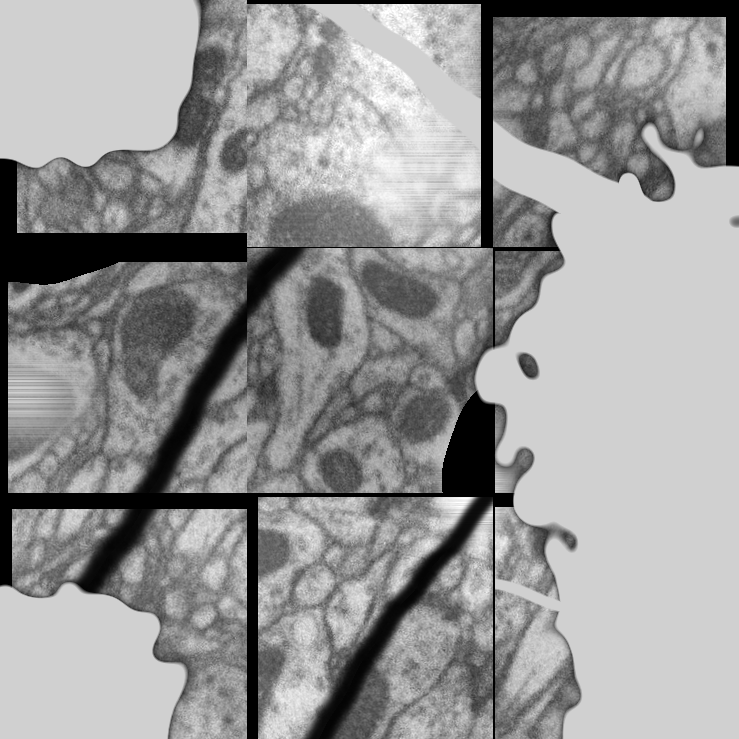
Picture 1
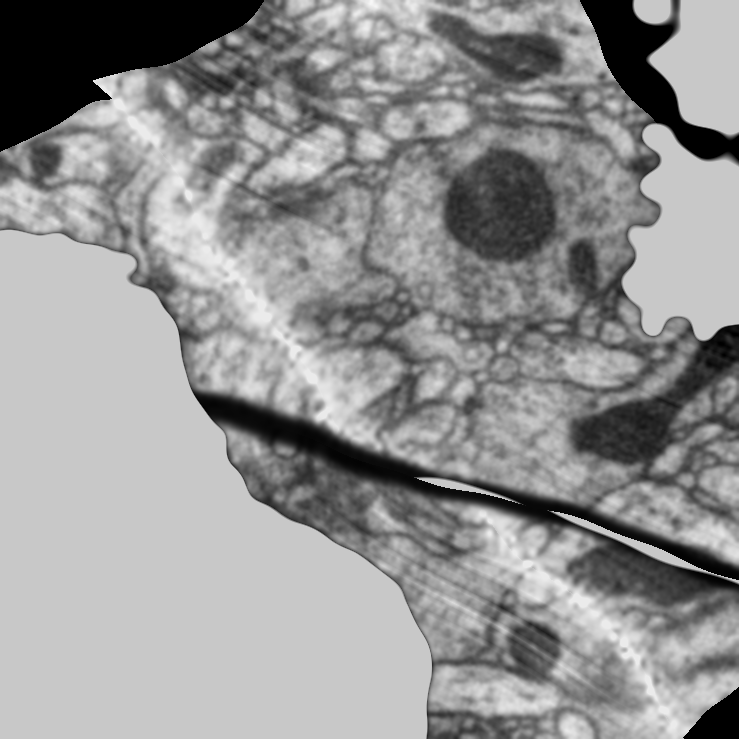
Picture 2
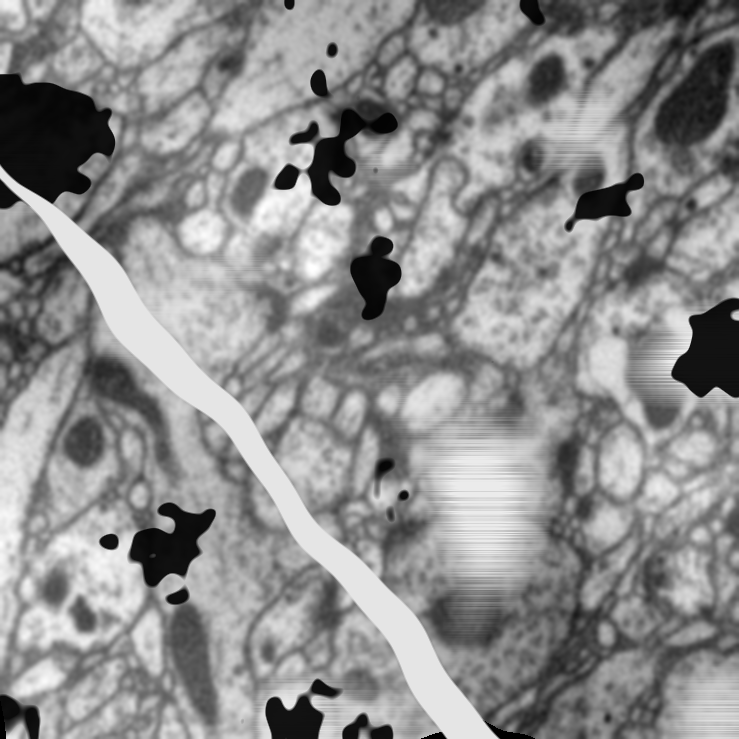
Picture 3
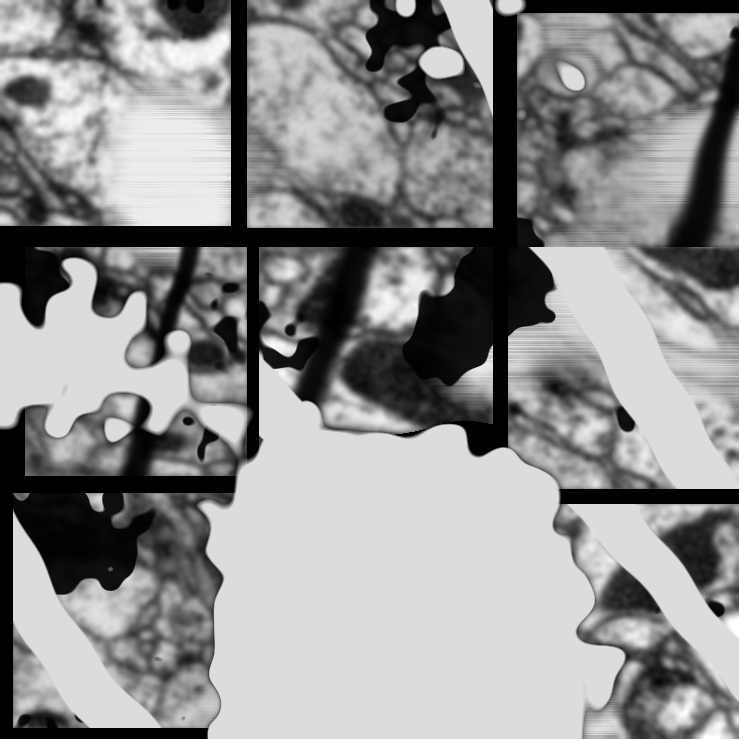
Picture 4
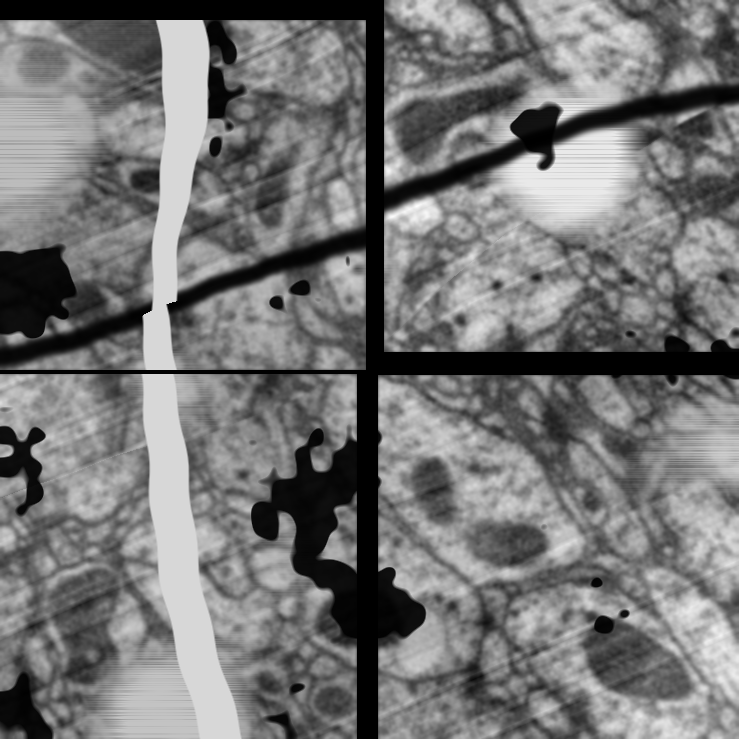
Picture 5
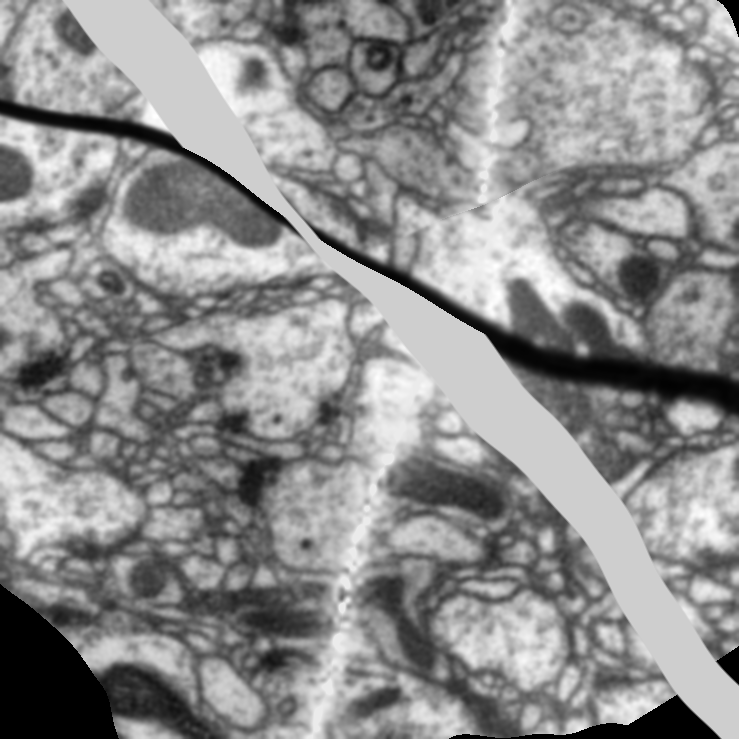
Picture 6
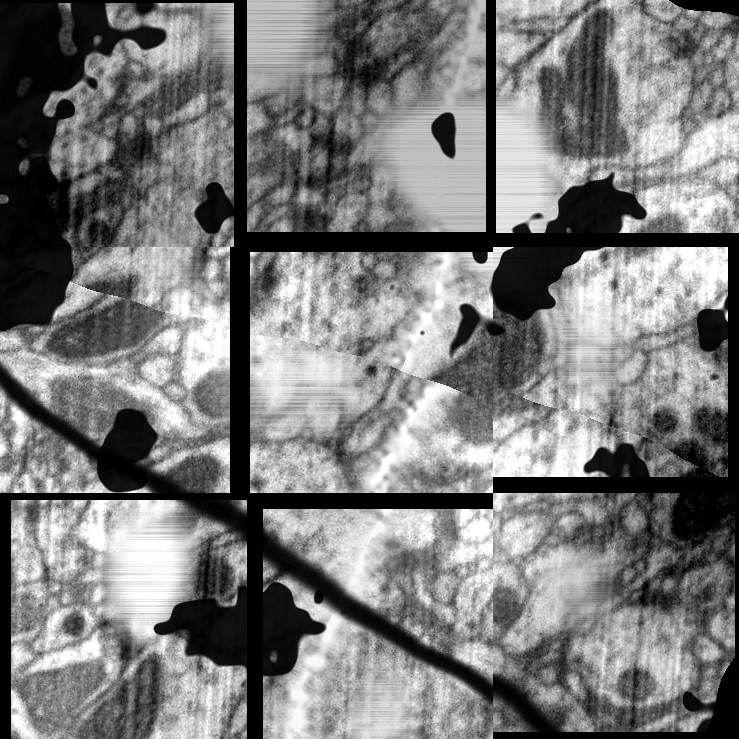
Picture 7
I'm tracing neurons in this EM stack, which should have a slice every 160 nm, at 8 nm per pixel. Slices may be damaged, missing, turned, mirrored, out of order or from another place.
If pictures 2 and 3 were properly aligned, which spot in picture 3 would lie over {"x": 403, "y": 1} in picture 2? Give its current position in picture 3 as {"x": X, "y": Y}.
{"x": 692, "y": 640}

